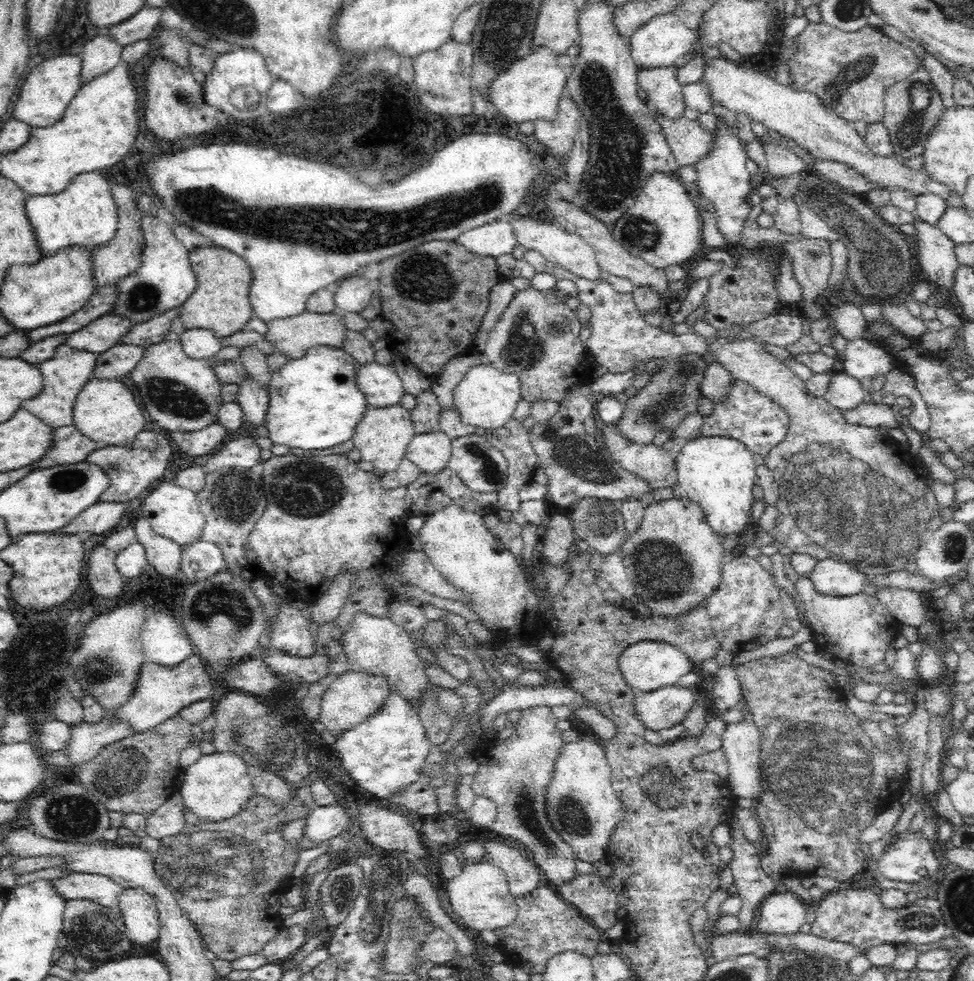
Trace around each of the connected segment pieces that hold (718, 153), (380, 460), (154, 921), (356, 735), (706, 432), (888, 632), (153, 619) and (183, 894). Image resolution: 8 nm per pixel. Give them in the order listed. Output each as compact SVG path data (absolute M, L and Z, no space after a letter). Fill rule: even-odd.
M717 118L716 130L713 130L716 142L714 148L696 163L695 169L698 172L698 187L700 193L706 200L710 200L716 211L714 214L717 220L718 231L722 233L730 248L735 247L741 240L740 233L744 222L748 220L752 210L750 206L751 175L748 173L746 162L749 160L741 142L732 133L730 126L724 118Z
M401 404L384 408L368 406L366 410L356 425L356 434L351 441L356 450L360 451L361 459L372 462L374 474L392 472L398 468L402 457L406 454L407 444L417 435L414 431L410 411Z
M128 888L119 896L123 923L133 944L150 944L158 938L161 917L156 900L142 888Z
M391 691L380 710L354 728L341 732L333 750L338 752L344 771L366 792L385 802L391 794L419 780L432 745L426 736L420 711L404 696Z
M733 379L728 394L714 402L710 415L704 416L700 436L725 436L740 440L754 454L766 456L776 444L780 444L788 432L789 415L773 400L762 396L753 386Z
M800 577L794 588L805 604L808 626L816 639L818 651L840 664L873 668L883 665L886 652L899 636L902 623L891 615L878 597L867 593L849 597L824 596L814 589L810 577Z
M154 612L146 618L140 639L145 662L174 667L194 655L192 641L184 628L164 612Z
M296 793L283 807L268 797L254 795L232 818L220 819L218 823L188 825L175 835L159 840L159 847L153 853L155 870L160 880L174 893L184 915L198 929L205 948L218 958L233 961L245 954L256 954L285 928L277 898L293 883L292 871L300 851L289 847L283 839L282 829L291 820L306 818L311 811Z

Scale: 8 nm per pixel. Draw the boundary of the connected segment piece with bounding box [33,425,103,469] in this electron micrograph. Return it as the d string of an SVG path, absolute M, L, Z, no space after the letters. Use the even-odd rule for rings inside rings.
M73 425L53 429L51 447L33 464L38 469L82 462L93 450L103 446L82 435Z

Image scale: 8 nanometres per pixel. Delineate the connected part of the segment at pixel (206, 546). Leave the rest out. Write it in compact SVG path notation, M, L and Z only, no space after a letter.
M204 539L181 546L180 566L192 583L213 577L217 572L227 569L220 548Z

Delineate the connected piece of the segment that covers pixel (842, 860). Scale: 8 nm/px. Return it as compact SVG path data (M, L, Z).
M782 654L776 658L758 658L758 660L752 660L752 662L746 662L746 664L736 667L735 670L741 685L743 700L749 708L752 720L760 729L760 777L763 778L761 782L763 787L753 811L763 834L763 849L759 860L761 867L768 875L771 872L786 869L786 876L794 876L794 870L801 870L803 875L797 875L800 879L810 876L830 876L830 878L835 878L843 884L852 882L860 874L863 874L864 868L868 866L865 854L859 849L861 842L858 840L858 834L873 824L883 806L886 806L888 802L898 800L898 794L907 780L907 773L911 766L908 752L910 743L901 734L898 740L890 736L890 750L887 752L880 751L880 748L876 747L876 744L869 738L868 732L865 732L864 728L860 726L858 717L847 707L847 694L838 686L835 676L826 670L808 664L794 654Z

